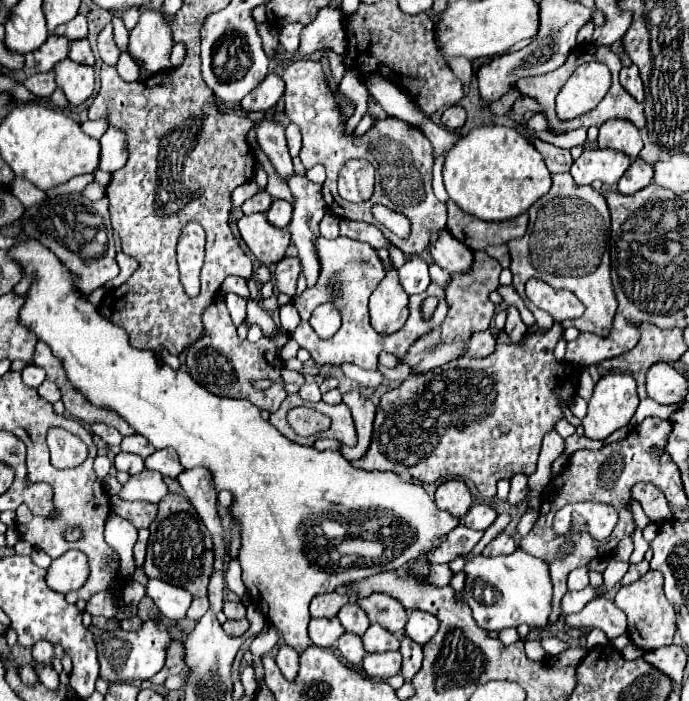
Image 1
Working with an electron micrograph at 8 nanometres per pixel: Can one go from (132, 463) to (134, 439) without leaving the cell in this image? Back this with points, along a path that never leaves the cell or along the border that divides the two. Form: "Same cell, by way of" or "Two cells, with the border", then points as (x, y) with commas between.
Two cells, with the border (121, 452), (138, 454), (139, 456), (141, 456), (141, 458), (144, 459)

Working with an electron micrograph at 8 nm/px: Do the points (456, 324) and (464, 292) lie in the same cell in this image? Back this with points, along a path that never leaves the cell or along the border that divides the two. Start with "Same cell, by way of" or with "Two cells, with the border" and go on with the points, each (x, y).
Same cell, by way of (467, 308)

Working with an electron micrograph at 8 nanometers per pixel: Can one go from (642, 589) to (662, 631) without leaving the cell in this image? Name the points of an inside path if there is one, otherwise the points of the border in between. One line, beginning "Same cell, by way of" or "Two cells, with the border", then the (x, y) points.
Same cell, by way of (649, 602)

